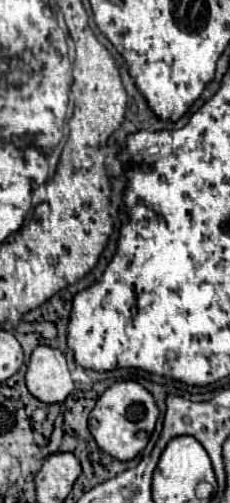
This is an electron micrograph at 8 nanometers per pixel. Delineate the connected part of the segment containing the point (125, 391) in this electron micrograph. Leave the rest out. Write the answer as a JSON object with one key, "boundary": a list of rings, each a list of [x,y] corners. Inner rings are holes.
{"boundary":[[[135,380],[115,382],[97,400],[97,406],[89,416],[89,430],[103,452],[111,454],[117,460],[133,460],[147,446],[149,434],[153,432],[157,418],[159,418],[159,408],[151,392],[147,392]]]}

